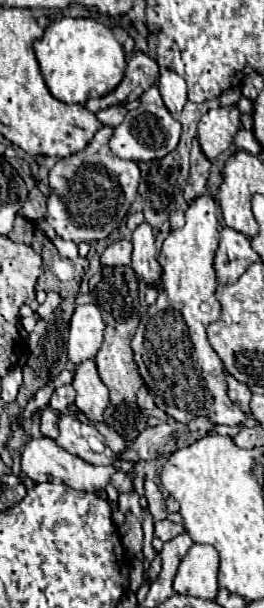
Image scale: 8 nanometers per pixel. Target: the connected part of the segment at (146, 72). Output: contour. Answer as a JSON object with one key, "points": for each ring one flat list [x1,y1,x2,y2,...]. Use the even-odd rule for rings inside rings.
{"points":[[137,51,127,63,123,81,105,97,89,99,85,103,85,109,91,113,99,113,101,109,107,109,107,107,113,107,119,103,129,103,129,101,137,99,143,91,147,91,151,85,155,85,157,79,159,79,157,63,149,55]]}

